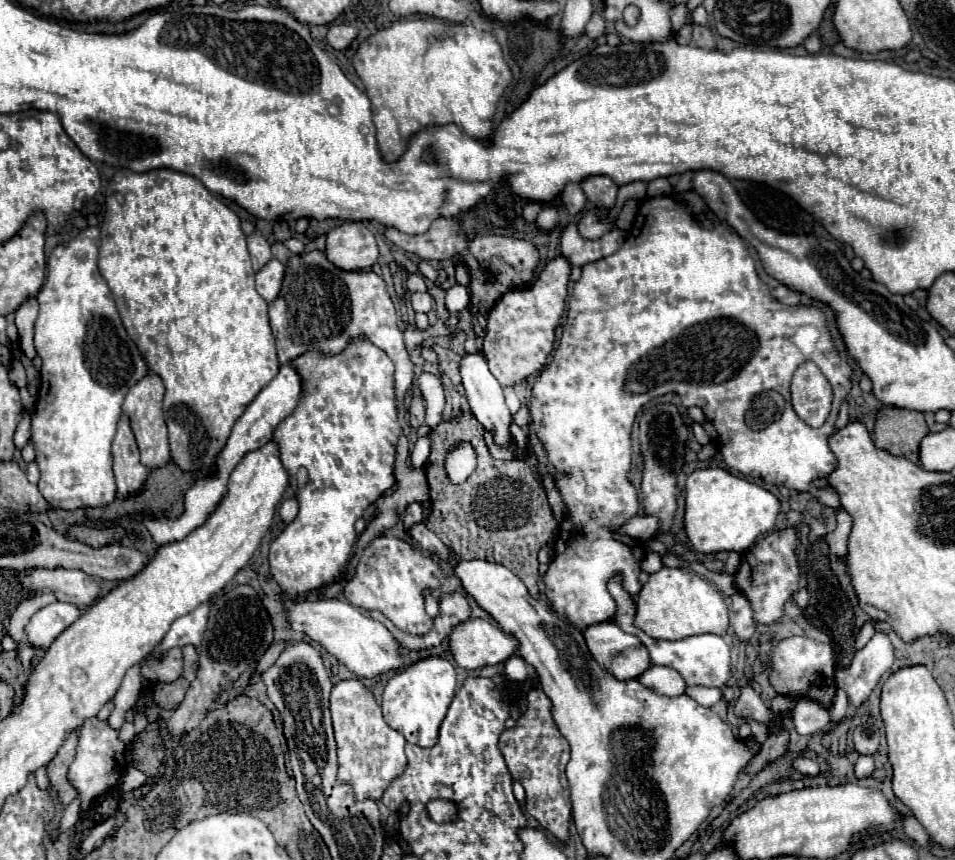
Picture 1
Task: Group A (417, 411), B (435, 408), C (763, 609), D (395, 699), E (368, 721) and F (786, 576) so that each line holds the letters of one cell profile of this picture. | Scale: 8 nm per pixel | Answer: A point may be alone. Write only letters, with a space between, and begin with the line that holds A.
A
B
C F
D
E

